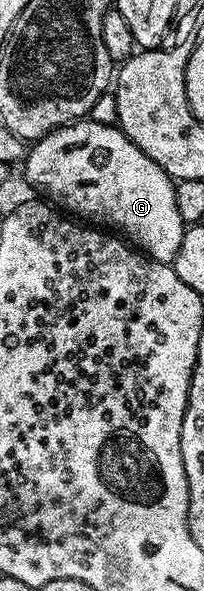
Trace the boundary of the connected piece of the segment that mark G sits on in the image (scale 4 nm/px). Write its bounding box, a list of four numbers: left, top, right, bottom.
[26,118,185,264]

